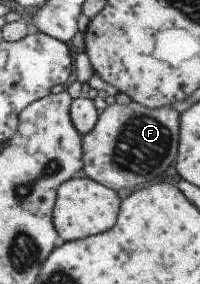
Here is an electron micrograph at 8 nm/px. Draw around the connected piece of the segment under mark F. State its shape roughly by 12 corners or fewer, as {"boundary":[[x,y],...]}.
{"boundary":[[107,105],[81,136],[85,177],[141,188],[176,159],[178,113]]}

